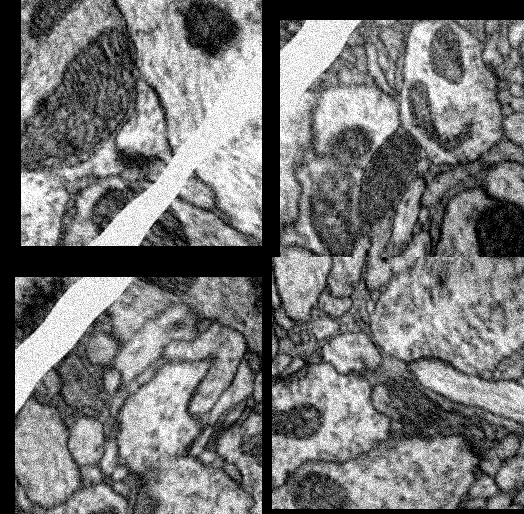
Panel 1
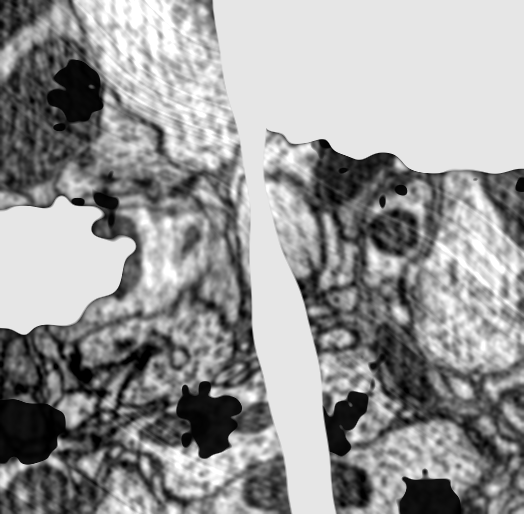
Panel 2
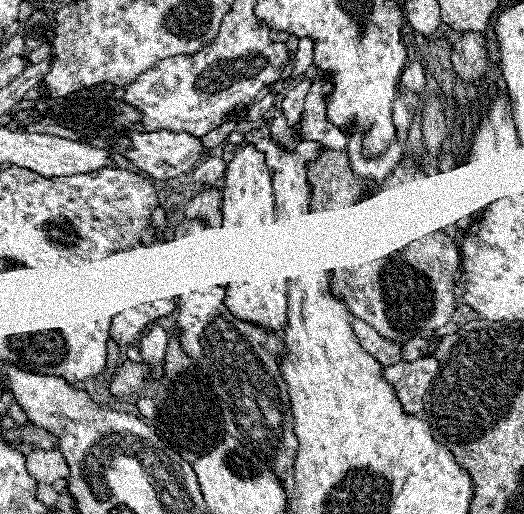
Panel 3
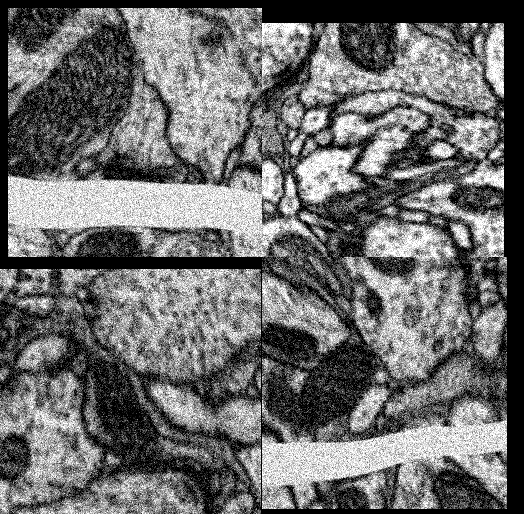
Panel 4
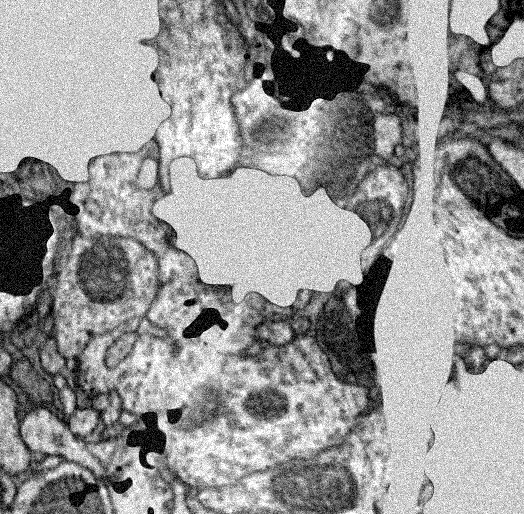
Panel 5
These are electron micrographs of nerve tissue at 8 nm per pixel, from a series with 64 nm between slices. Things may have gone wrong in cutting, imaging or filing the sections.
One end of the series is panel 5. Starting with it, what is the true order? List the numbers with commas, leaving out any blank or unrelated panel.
5, 2, 4, 1, 3

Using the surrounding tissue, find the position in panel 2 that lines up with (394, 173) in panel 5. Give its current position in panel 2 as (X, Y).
(413, 178)

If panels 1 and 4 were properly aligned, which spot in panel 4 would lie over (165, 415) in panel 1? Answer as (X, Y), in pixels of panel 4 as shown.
(341, 169)

